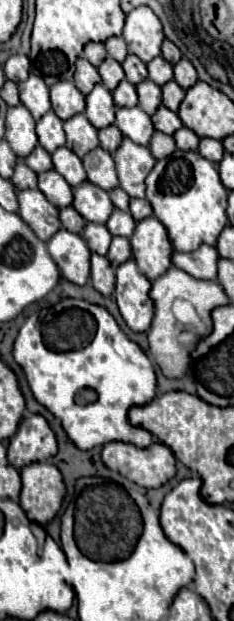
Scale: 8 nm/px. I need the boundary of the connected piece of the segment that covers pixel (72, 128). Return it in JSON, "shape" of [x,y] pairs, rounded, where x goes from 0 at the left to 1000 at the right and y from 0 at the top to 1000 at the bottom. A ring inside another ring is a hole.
{"shape":[[[346,182],[303,188],[278,201],[269,201],[278,214],[286,214],[286,237],[329,246],[346,256],[423,237],[423,221],[415,221],[415,208],[380,198],[380,192]]]}

